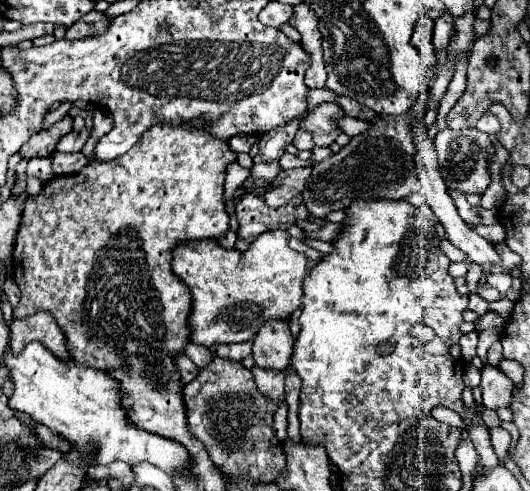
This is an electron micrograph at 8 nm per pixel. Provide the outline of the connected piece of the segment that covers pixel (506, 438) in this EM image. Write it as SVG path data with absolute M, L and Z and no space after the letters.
M501 427L491 429L491 443L493 443L493 449L499 457L499 465L503 465L503 459L507 457L507 449L509 449L509 443L511 443L511 435Z

